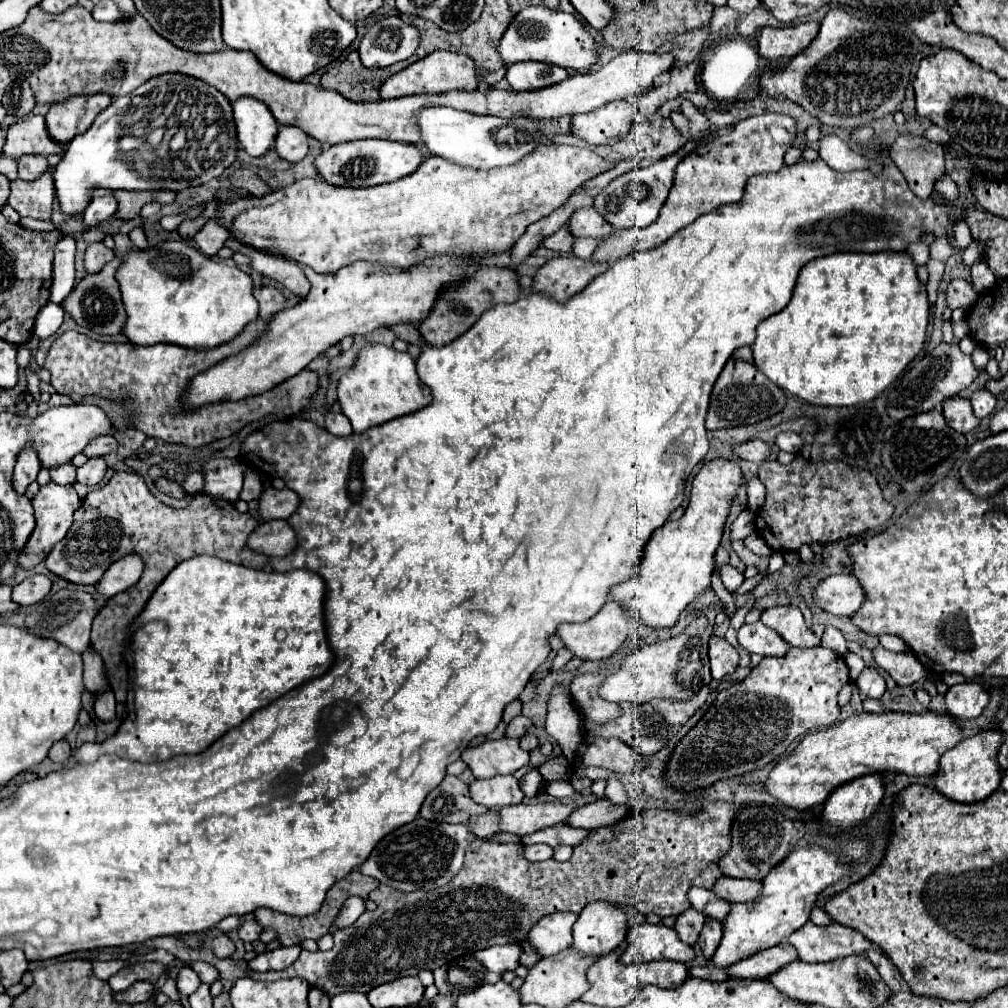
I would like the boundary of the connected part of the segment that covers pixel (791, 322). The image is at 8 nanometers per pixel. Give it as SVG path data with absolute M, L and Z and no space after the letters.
M835 253L809 261L797 279L789 305L761 321L753 343L755 365L781 389L811 405L843 407L873 401L923 349L929 301L907 253Z

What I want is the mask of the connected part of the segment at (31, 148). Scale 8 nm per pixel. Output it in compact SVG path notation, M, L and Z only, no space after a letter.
M29 115L19 119L7 129L7 143L3 147L3 155L19 159L21 155L61 155L67 145L59 145L49 139L45 119L41 115Z

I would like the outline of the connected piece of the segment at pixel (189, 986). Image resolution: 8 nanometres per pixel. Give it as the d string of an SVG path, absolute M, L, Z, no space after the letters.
M185 965L185 967L179 971L179 975L177 975L177 991L179 991L181 995L189 997L191 993L197 991L199 985L201 985L201 981L199 981L197 973L195 973L191 967Z

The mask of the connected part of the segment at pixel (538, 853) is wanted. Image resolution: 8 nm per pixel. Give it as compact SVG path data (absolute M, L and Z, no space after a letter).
M521 845L521 847L529 861L547 861L553 857L553 849L549 845Z

